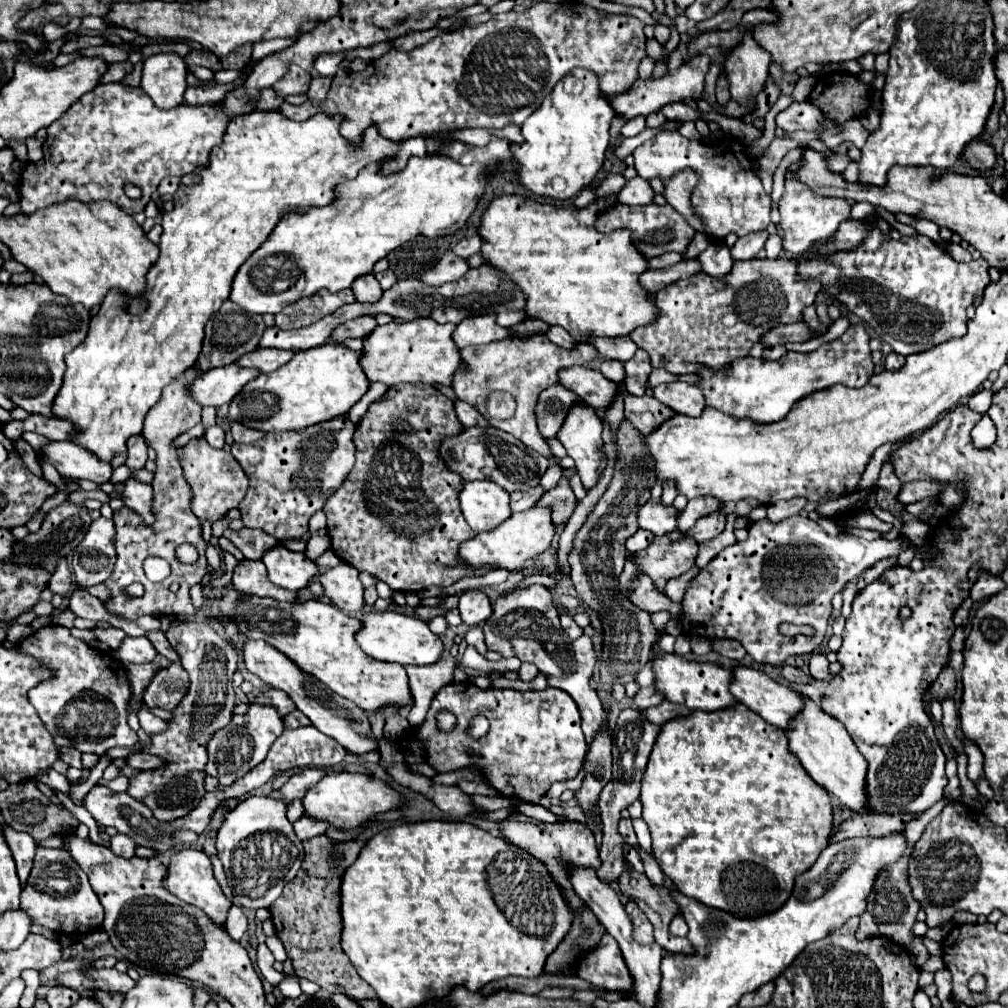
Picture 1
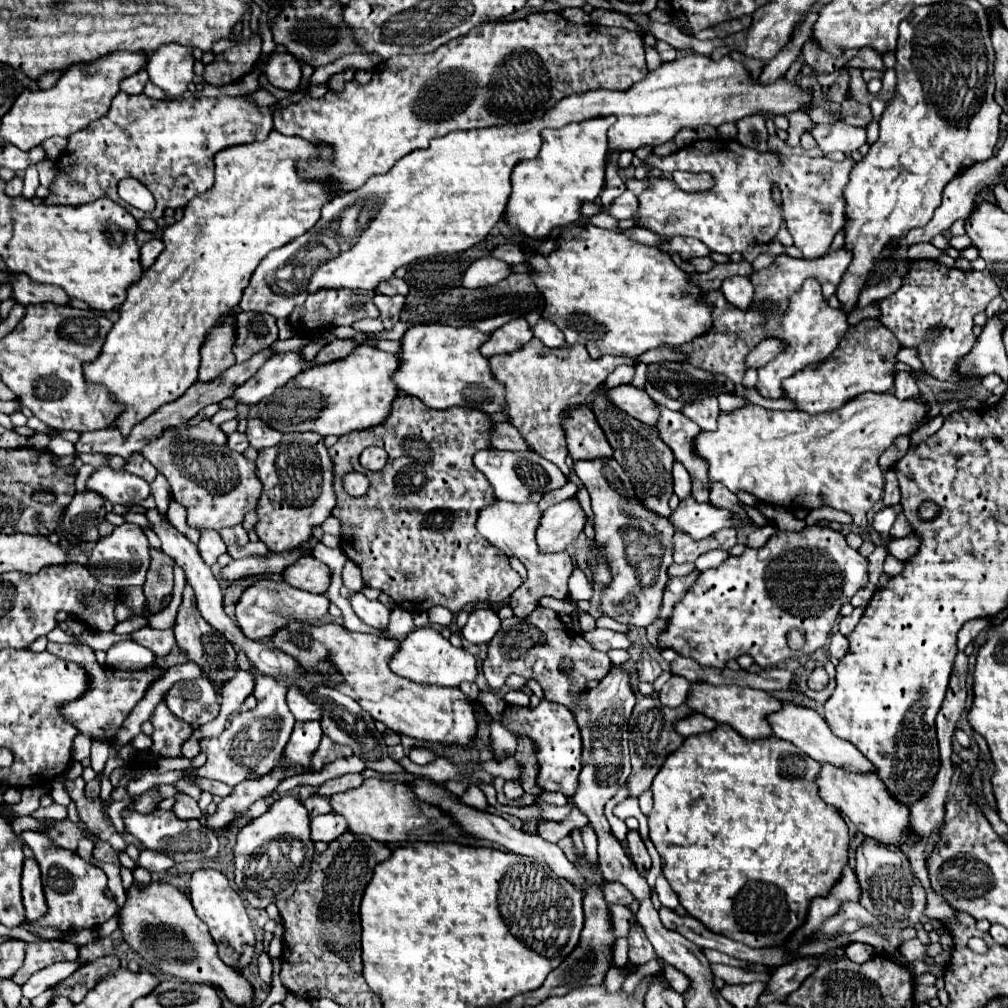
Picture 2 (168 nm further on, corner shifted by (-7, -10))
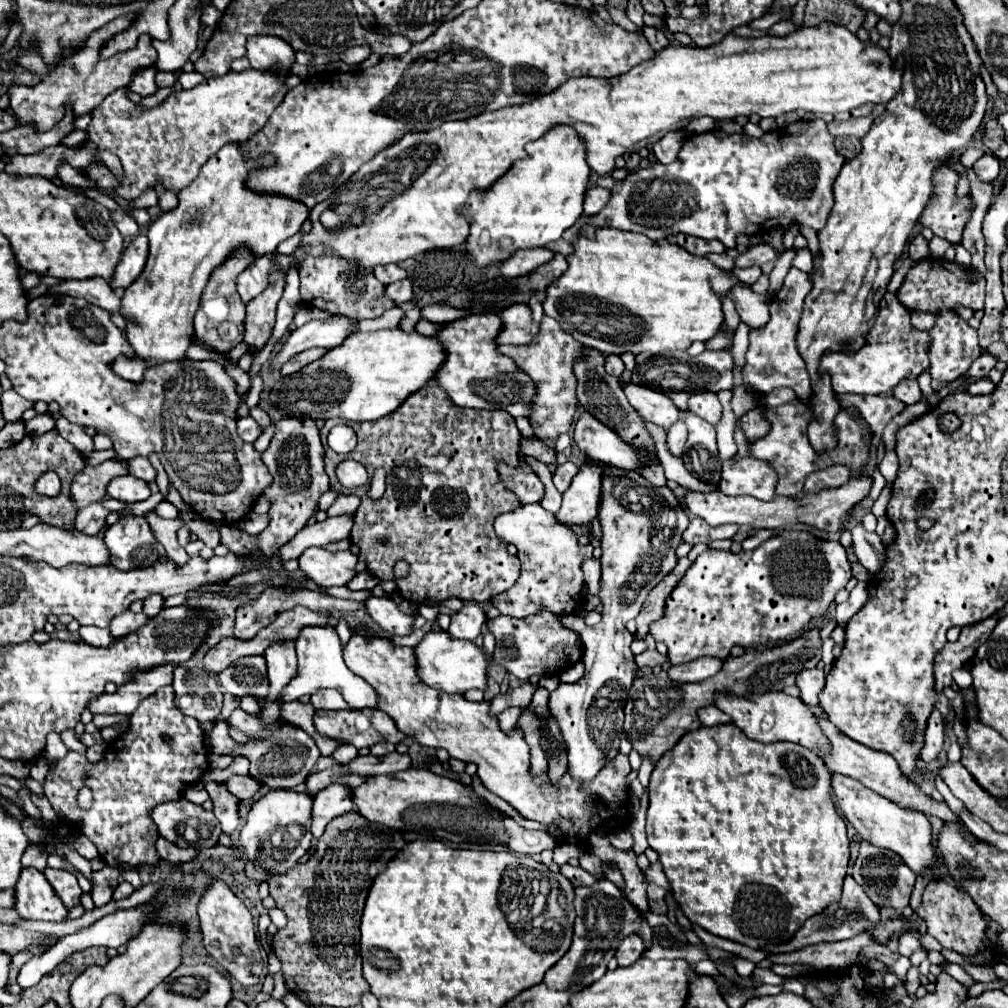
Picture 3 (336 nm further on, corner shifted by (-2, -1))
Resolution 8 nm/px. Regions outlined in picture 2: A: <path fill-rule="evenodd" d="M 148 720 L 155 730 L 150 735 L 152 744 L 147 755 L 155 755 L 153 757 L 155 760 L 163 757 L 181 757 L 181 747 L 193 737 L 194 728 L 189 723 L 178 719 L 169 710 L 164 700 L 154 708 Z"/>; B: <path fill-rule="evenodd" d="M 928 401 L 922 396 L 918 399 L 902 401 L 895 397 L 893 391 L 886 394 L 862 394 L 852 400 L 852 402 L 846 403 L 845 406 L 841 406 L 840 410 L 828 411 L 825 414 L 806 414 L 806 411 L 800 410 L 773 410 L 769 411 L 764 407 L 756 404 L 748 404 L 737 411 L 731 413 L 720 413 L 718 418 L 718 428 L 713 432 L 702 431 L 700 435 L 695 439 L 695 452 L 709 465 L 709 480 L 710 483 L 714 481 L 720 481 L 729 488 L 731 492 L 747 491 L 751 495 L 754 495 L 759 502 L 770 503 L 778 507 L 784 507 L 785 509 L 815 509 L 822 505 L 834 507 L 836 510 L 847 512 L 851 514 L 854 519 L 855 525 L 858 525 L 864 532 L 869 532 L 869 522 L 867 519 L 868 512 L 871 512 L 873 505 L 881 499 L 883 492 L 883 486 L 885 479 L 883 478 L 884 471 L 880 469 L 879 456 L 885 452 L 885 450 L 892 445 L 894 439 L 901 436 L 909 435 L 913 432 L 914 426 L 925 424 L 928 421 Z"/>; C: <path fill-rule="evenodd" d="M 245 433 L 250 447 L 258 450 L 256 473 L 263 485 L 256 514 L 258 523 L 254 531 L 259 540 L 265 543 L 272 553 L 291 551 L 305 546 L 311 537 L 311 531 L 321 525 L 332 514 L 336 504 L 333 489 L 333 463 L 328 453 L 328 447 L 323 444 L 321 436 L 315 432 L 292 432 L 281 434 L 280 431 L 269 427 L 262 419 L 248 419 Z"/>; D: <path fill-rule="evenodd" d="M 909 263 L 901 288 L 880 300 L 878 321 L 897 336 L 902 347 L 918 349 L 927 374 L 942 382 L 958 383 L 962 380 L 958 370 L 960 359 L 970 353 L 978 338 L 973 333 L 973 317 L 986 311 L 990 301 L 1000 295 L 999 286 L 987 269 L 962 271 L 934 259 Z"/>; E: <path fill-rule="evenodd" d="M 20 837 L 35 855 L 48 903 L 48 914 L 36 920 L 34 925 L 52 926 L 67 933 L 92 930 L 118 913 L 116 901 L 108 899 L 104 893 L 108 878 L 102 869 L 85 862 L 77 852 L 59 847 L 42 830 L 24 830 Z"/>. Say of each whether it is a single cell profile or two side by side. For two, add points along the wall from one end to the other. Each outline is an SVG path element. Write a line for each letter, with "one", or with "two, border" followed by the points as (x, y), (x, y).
A: one
B: one
C: two, border (282, 434), (275, 444), (258, 451)
D: one
E: one

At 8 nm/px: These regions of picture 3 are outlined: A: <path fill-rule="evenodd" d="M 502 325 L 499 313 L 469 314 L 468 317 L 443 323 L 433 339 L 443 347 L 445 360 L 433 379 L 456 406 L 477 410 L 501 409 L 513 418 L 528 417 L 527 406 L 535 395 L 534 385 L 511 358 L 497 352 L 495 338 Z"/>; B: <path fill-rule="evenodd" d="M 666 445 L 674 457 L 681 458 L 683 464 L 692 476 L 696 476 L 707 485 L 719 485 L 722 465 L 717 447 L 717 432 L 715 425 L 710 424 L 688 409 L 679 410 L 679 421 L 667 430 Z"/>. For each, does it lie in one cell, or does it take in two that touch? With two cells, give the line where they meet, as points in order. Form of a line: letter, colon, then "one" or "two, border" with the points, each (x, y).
A: one
B: two, border (679, 421), (686, 428), (686, 439), (681, 457)

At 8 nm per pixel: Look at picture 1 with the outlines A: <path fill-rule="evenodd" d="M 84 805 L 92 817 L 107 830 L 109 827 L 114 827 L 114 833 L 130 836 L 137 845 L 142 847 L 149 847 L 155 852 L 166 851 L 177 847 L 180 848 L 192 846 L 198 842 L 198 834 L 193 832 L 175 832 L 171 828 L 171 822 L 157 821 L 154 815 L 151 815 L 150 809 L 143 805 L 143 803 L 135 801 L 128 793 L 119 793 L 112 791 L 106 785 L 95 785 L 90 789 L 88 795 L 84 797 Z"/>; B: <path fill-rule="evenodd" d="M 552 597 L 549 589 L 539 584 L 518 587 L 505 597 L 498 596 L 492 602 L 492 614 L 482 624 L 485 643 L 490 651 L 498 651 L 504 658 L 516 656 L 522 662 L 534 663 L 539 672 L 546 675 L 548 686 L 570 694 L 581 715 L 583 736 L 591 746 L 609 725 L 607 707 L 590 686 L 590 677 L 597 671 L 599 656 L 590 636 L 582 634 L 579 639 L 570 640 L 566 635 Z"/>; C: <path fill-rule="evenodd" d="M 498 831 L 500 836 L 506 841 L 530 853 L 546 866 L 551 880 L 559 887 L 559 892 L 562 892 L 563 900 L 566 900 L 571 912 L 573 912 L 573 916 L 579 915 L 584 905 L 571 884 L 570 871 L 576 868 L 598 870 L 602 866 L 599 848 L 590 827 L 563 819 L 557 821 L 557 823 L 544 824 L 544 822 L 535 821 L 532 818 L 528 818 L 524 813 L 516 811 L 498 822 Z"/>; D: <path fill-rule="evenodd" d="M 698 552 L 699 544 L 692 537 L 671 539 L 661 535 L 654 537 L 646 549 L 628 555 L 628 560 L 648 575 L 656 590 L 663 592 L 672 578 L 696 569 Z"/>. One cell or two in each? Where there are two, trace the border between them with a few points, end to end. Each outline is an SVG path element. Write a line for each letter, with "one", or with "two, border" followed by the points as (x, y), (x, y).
A: one
B: one
C: one
D: one

